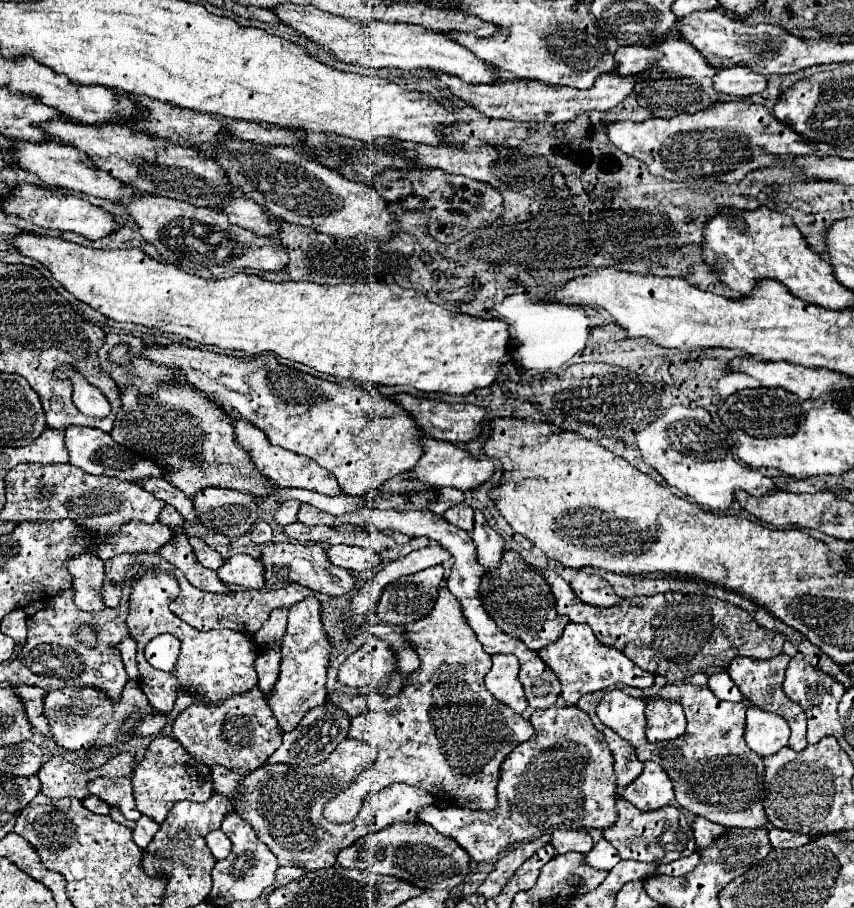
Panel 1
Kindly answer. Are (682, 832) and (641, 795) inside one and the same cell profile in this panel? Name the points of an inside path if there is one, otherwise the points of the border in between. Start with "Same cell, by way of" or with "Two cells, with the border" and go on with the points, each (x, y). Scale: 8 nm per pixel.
Two cells, with the border (622, 795), (632, 805), (635, 805), (642, 811), (655, 811), (675, 803)

